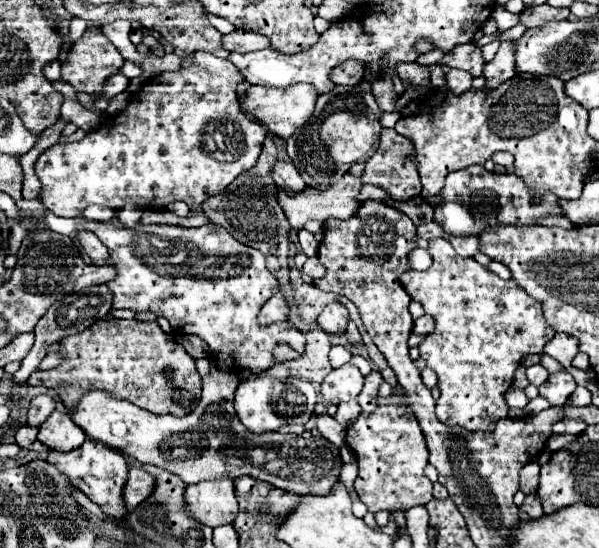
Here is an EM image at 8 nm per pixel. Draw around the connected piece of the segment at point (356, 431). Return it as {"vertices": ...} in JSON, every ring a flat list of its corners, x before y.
{"vertices":[[380,400,374,412,362,412,356,418,348,428,346,440,356,454,360,468,356,492,370,512,396,508,408,510,432,500,432,482,424,476,424,468,428,466,428,448,424,446,424,434,420,426,416,426,416,418,412,418,410,408]]}

